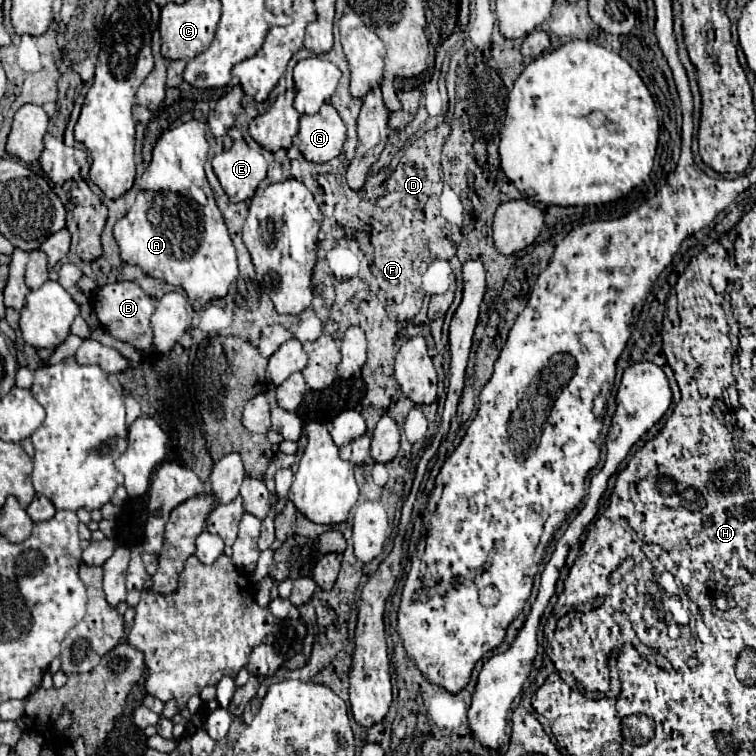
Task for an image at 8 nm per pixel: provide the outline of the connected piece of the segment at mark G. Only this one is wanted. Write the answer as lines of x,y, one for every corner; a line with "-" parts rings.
325,103
317,115
301,115
295,145
307,161
325,163
341,153
345,139
345,123
337,109

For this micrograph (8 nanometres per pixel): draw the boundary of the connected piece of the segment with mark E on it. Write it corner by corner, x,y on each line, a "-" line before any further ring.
235,127
229,129
228,135
233,139
233,147
229,151
223,151
223,153
219,153
219,155
213,157
213,171
215,171
215,175
217,175
221,187
227,193
227,197
229,197
231,203
249,201
253,197
257,185
265,179
267,163
265,163
265,159
263,159
263,155
259,151
251,149
245,143
245,139
243,139
243,135
239,129

